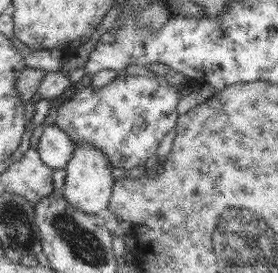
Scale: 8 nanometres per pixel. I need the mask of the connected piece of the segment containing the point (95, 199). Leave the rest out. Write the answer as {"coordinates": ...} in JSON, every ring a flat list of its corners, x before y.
{"coordinates":[[79,142,73,157,67,164,67,177,63,189,63,196,68,203,89,215,102,215,110,208,110,201,114,195,114,183,118,171,110,163,107,154,95,147,91,142]]}

